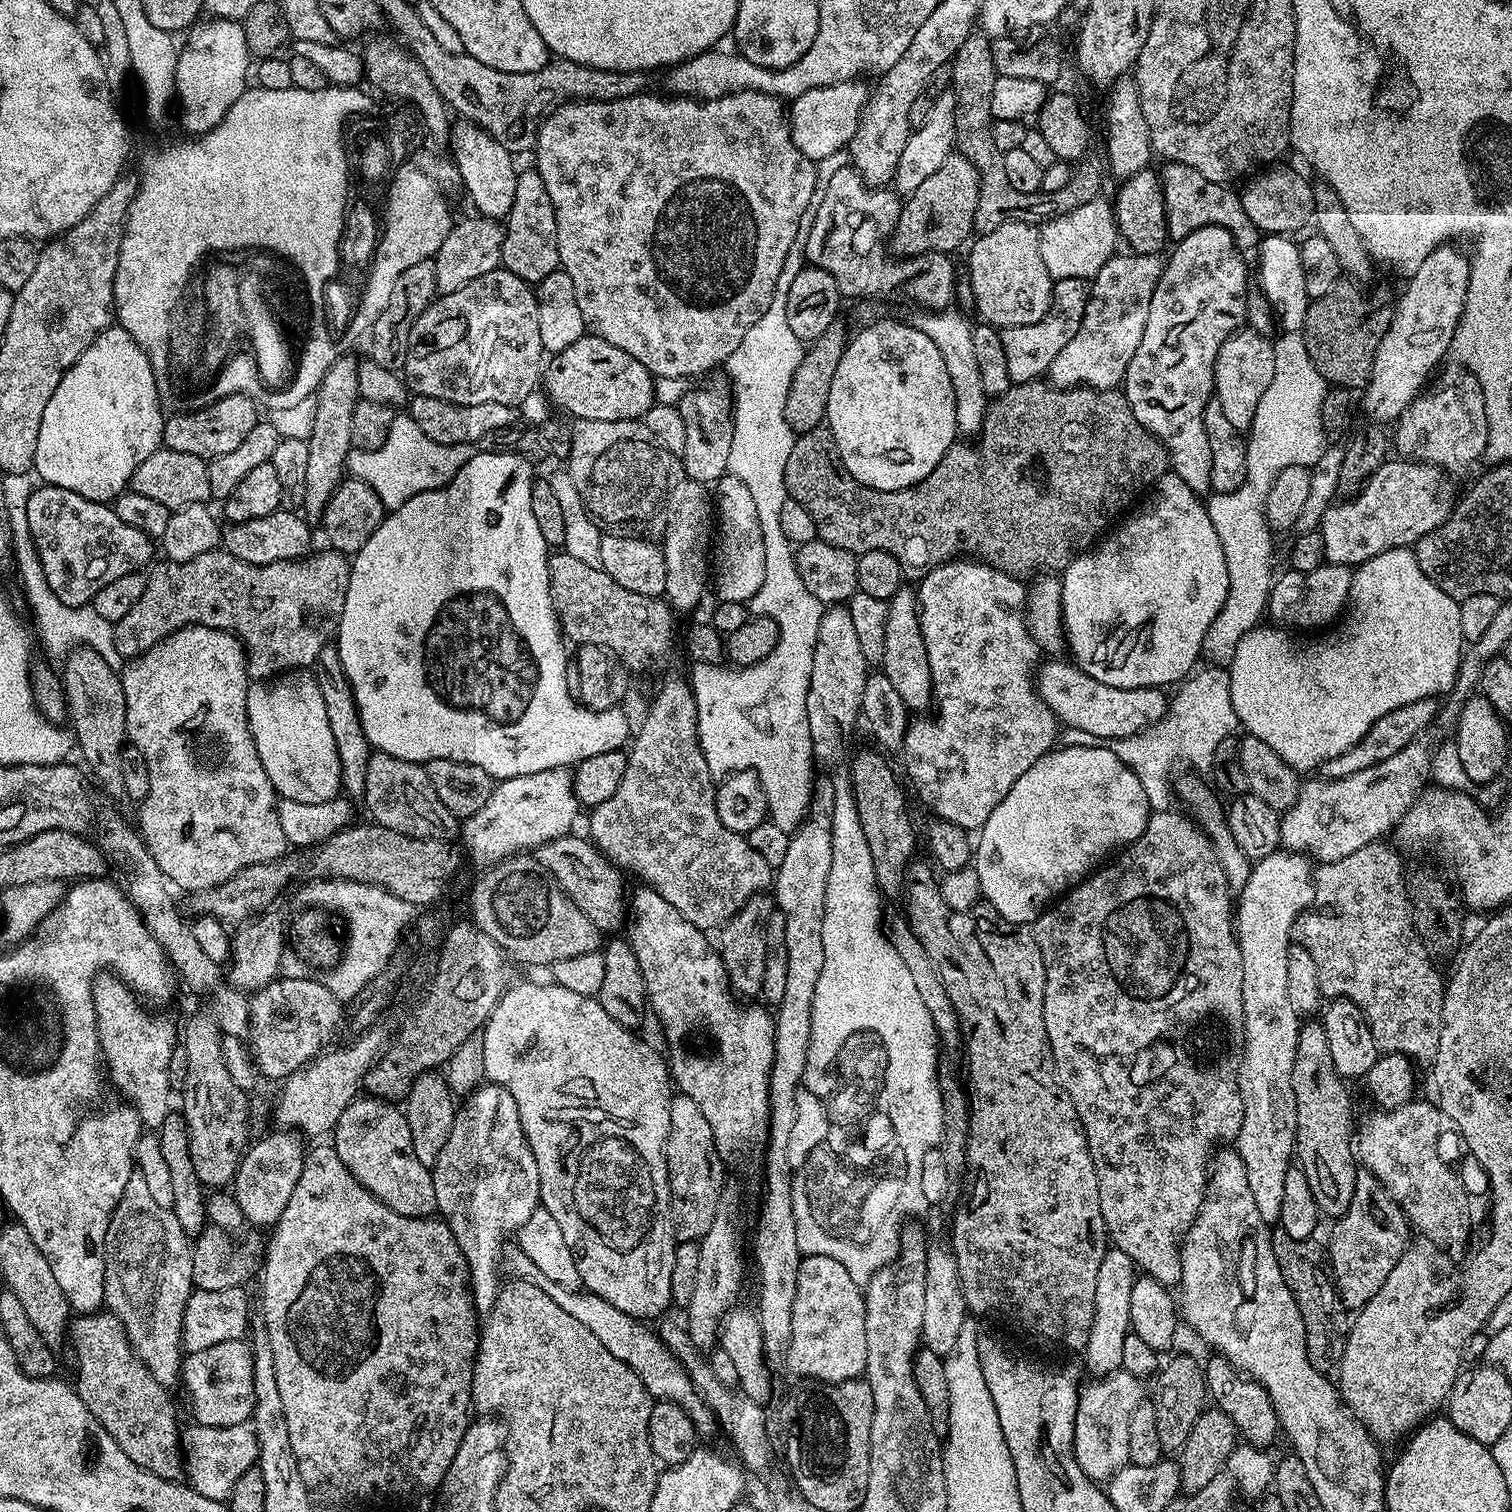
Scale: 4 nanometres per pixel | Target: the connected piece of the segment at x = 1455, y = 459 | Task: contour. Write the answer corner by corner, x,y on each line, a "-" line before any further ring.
1454,389
1425,391
1401,414
1399,420
1395,421
1395,455
1415,462
1434,464
1448,474
1464,472
1476,459
1484,456
1484,446
1488,442
1485,425
1477,420
1472,420
1467,406
1460,401
1460,396

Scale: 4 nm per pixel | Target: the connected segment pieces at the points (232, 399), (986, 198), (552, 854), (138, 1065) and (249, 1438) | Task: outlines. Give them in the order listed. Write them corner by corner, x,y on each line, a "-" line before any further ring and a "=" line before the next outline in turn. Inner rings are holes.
246,394
219,396
213,404
204,408
180,410
177,416
169,415
164,421
163,447
178,450
182,454
194,454
209,461
222,454
230,454
258,423
258,405
=
973,34
958,46
955,56
950,61
952,83
950,90
954,94
954,138
955,151
974,162
974,170
978,170
980,189
978,190
978,210
974,210
974,229
983,234
990,230
998,230
1006,222
1026,222
1037,226
1051,222
1056,216
1067,216
1070,210
1078,210
1078,206
1086,206
1086,202
1097,199
1101,194
1100,187
1104,180
1100,177
1100,168
1092,158
1077,163
1072,170
1070,182
1062,186
1062,190
1053,192
1035,192
1022,194
1014,190
1006,175
1004,153
998,150
994,142
992,129
992,111
990,98
994,95
996,71
992,61
992,40
983,34
=
569,834
548,841
535,849
536,861
555,878
559,886
574,902
590,922
604,934
616,934
626,924
626,892
624,896
624,880
616,864
601,852
588,838
=
100,974
92,983
92,1001
96,1011
96,1033
100,1043
100,1055
106,1076
112,1079
112,1084
125,1096
127,1103
136,1109
140,1123
145,1129
158,1130
170,1111
168,1096
173,1090
168,1084
167,1072
171,1064
171,1052
178,1044
178,1028
168,1020
151,1020
144,1016
141,1001
123,980
112,974
=
195,1422
189,1425
180,1433
182,1464
186,1469
187,1483
206,1498
228,1502
238,1478
246,1470
257,1467
259,1442
253,1425
248,1422
221,1428

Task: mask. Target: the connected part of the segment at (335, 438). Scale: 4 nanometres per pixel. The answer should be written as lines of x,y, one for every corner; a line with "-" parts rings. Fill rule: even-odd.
341,355
332,363
314,393
312,430
307,439
310,455
306,466
306,490
302,505
303,515
312,522
323,517
326,502
330,502
334,490
346,479
348,456
354,451
351,442
354,408
362,399
358,390
357,367
355,359
352,361
350,357

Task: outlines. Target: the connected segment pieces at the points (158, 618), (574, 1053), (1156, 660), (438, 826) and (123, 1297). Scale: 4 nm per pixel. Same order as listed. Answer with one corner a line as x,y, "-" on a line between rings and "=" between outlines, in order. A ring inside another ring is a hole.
223,547
198,554
198,558
190,558
190,562
161,559
161,564
153,563
152,572
147,573
148,581
142,598
138,598
138,603
129,610
126,618
112,625
115,655
135,658
187,624
201,624
230,632
240,639
248,658
248,675
253,681
263,682
293,670
311,669
319,661
320,651
329,647
340,623
352,569
345,553
323,551
299,560
269,564
247,564
224,551
=
547,982
548,984
516,984
513,983
508,991
501,996
500,1000
494,1006
494,1010
488,1016
488,1020
484,1023
482,1031
479,1033
482,1042
481,1062
484,1067
483,1079
490,1084
497,1084
499,1088
505,1088
512,1096
513,1102
518,1106
518,1118
520,1119
520,1129
524,1132
524,1138
528,1141
530,1150
534,1154
534,1158
538,1162
538,1182
540,1183
540,1204
553,1216
554,1222
558,1222
558,1226
562,1230
562,1238
566,1238
566,1246
570,1246
570,1250
576,1259
578,1266
578,1274
580,1275
580,1283
593,1296
600,1296
606,1302
610,1302
610,1306
618,1306
618,1310
622,1310
628,1316
634,1316
641,1322
652,1322
655,1316
663,1314
672,1304
671,1296
671,1271
674,1270
675,1250
677,1248
677,1239
674,1235
672,1227
672,1218
670,1215
670,1197
668,1194
668,1171
666,1170
666,1158
664,1157
664,1143
668,1137
670,1130
670,1102
674,1095
674,1081
670,1075
667,1059
663,1055
660,1056
631,1028
624,1028
618,1022
614,1022
614,1018
610,1018
610,1014
606,1014
606,1010
602,1010
599,999
596,996
587,996
586,994
574,994
574,990
566,990
566,986
558,986
555,982
=
1171,470
1158,478
1151,496
1152,501
1137,516
1121,519
1094,550
1072,559
1060,581
1062,636
1068,639
1071,659
1090,678
1115,688
1179,685
1197,667
1206,630
1222,610
1230,586
1226,554
1222,554
1222,542
1218,542
1205,501
=
376,750
369,755
366,766
366,790
362,803
375,823
383,828
394,830
398,834
406,834
423,840
455,841
458,836
458,817
450,814
438,794
434,794
434,786
430,786
430,778
426,778
424,764
414,760
399,760
387,756
385,752
=
132,1175
122,1190
122,1198
114,1206
110,1226
106,1230
104,1243
104,1302
107,1311
118,1318
126,1330
126,1338
136,1351
136,1357
154,1374
163,1388
171,1389
172,1383
180,1380
182,1363
182,1318
184,1307
192,1297
192,1244
190,1237
178,1226
178,1218
171,1208
158,1206
146,1187
146,1178

